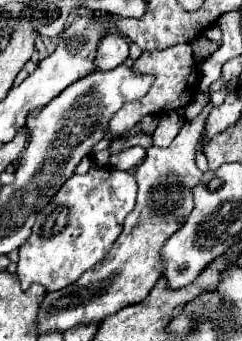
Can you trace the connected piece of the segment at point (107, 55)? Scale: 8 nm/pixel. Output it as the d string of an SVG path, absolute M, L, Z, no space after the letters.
M106 34L98 46L94 70L108 72L108 70L120 66L126 58L128 58L128 40L120 34Z

